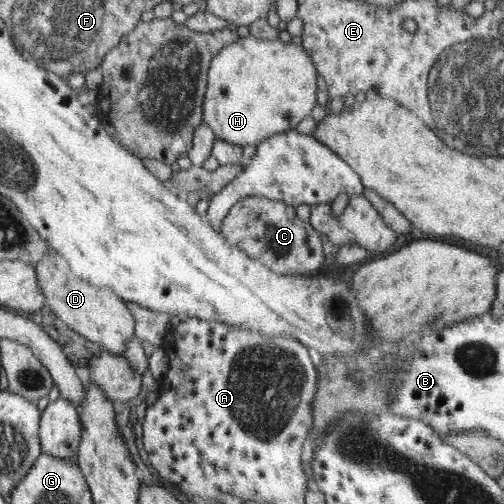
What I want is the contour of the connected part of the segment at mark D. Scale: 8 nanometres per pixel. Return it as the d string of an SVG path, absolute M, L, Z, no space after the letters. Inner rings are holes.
M51 246L45 257L35 266L48 307L61 321L88 340L101 344L105 352L114 356L124 356L128 341L136 337L136 318L128 307L128 302L109 286L95 285L75 274L69 266L69 261Z

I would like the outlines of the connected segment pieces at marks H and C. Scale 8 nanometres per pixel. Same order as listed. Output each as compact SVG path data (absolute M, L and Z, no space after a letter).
M249 35L219 50L211 64L204 100L203 123L207 123L214 130L217 139L241 146L258 146L271 136L296 129L297 124L312 115L317 106L317 76L320 73L313 57L303 46L285 44L283 40L263 40Z
M258 196L242 198L223 219L220 230L229 243L282 275L310 275L325 262L321 233L310 221L301 220L293 205L283 201Z

